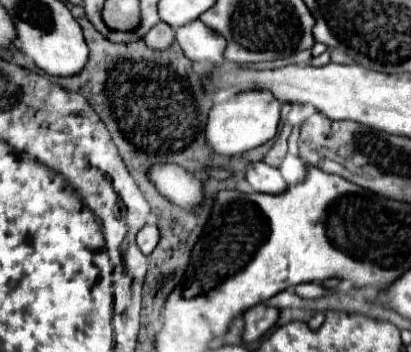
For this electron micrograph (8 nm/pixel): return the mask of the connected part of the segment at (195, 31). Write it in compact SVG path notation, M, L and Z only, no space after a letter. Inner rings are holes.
M193 20L191 24L177 28L175 38L183 48L185 56L191 60L197 60L197 62L205 60L215 66L225 62L223 52L227 48L227 42L215 30L207 28L201 20Z

